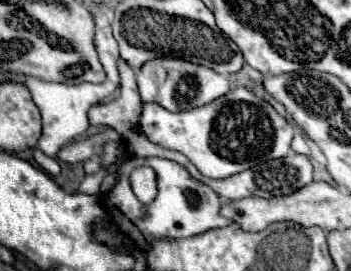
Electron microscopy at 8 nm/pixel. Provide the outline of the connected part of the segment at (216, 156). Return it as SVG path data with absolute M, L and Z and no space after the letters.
M235 88L207 106L183 112L169 112L155 102L147 102L143 104L139 130L153 144L185 154L207 178L229 178L265 160L287 156L295 132L293 124L289 124L267 100L255 96L247 88Z

